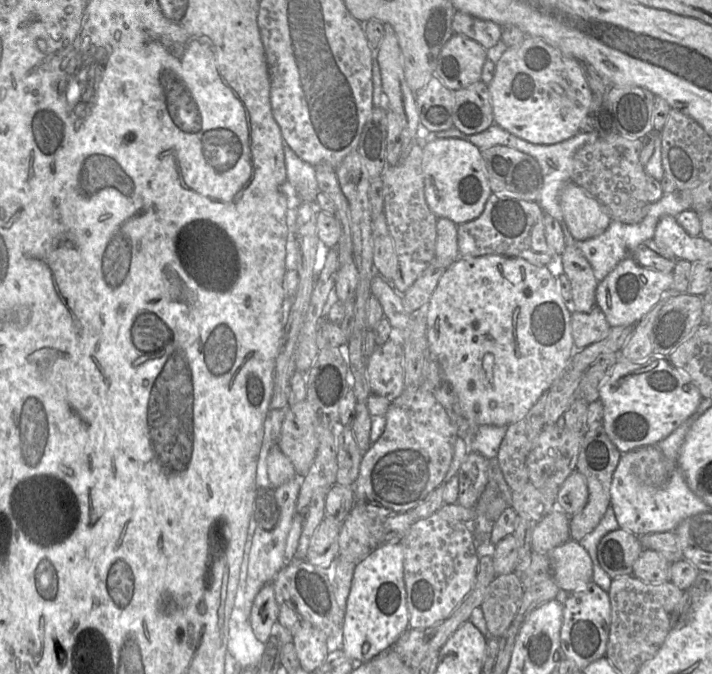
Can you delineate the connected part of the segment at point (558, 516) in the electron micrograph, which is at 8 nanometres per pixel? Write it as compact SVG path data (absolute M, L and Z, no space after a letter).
M555 507L532 530L532 551L548 554L554 548L571 539L570 516Z

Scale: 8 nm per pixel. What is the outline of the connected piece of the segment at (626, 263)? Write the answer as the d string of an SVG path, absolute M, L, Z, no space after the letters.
M634 257L620 261L598 283L595 293L596 306L604 313L610 327L636 325L659 301L663 291L671 288L672 273L662 273L642 267Z

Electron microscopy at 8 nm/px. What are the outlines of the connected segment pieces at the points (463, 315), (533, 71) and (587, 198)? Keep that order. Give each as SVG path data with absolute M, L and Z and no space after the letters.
M484 255L478 257L459 256L447 267L428 302L426 315L428 351L429 355L439 363L444 379L455 390L461 409L466 414L468 421L474 421L479 426L508 426L521 420L528 413L541 395L548 391L569 368L570 359L573 355L573 339L570 322L572 312L570 303L566 303L559 293L556 277L553 276L547 266L538 267L518 257Z
M525 36L521 43L503 52L496 63L494 77L487 86L494 124L533 144L555 144L579 133L582 120L589 115L593 95L580 61L533 36Z
M572 181L561 190L559 202L566 226L576 240L602 234L612 221L607 209Z

